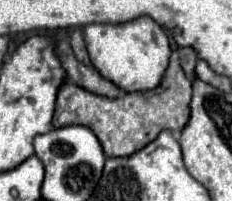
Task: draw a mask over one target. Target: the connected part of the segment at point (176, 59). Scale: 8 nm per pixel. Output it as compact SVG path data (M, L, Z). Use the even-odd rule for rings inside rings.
M178 48L170 56L170 64L162 76L162 82L144 92L124 92L118 98L102 98L100 94L90 94L82 86L64 82L58 88L54 128L82 124L90 128L100 140L106 156L130 156L136 150L152 142L162 130L182 130L190 118L190 98L194 80L196 54L192 48Z

